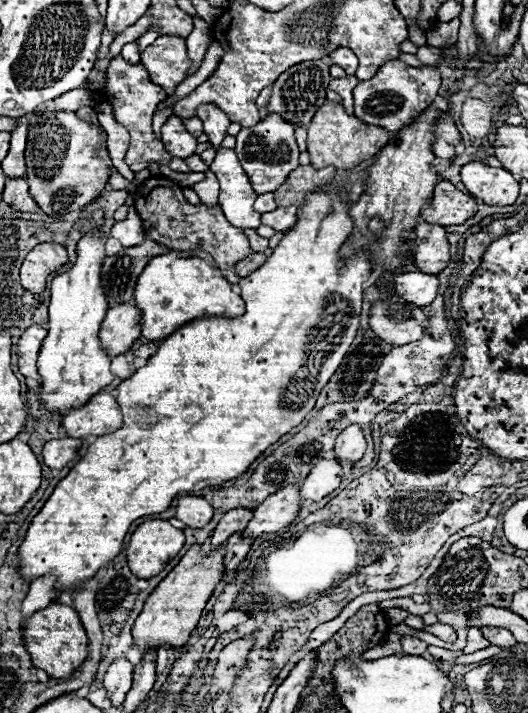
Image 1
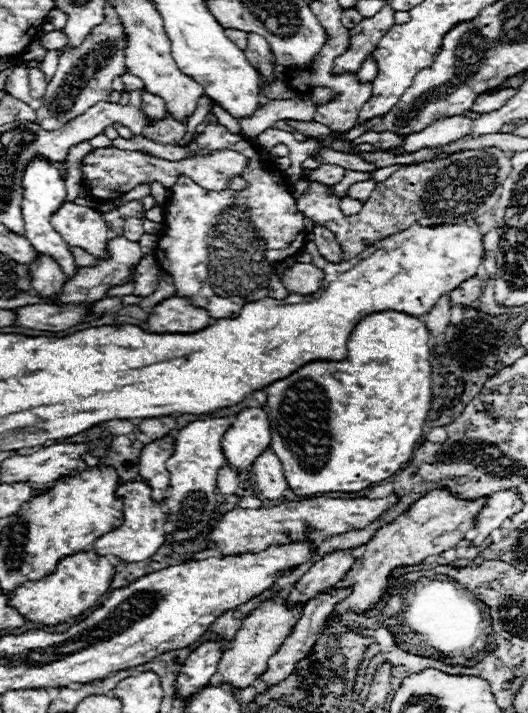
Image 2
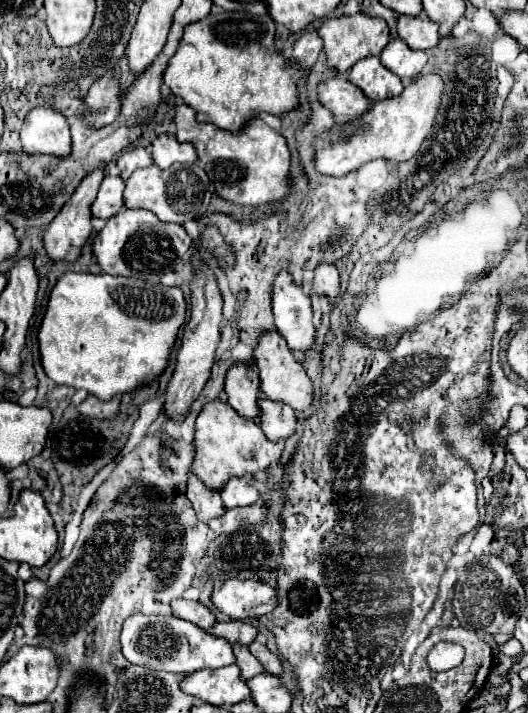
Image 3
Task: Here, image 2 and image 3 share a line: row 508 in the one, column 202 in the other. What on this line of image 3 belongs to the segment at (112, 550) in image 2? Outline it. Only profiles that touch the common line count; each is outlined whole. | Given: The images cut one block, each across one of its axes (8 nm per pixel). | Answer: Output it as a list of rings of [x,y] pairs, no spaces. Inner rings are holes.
[[[186,104],[174,106],[174,126],[178,142],[192,142],[198,160],[204,164],[206,174],[216,186],[220,198],[242,204],[242,206],[260,206],[268,202],[282,200],[290,192],[290,152],[286,140],[280,132],[266,126],[262,120],[252,118],[238,132],[224,132],[212,124],[200,124],[194,118],[194,110]]]

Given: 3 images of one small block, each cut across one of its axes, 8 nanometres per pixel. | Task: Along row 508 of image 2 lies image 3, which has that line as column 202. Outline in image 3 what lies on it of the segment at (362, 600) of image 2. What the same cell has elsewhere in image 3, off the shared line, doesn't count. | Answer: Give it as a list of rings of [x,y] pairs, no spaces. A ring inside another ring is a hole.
[[[216,398],[208,402],[196,418],[194,446],[196,456],[192,462],[192,472],[204,480],[206,486],[212,486],[212,490],[220,490],[232,476],[250,476],[258,470],[266,470],[272,462],[278,462],[284,440],[268,442],[254,420],[240,416],[236,410],[232,410],[232,406]]]

